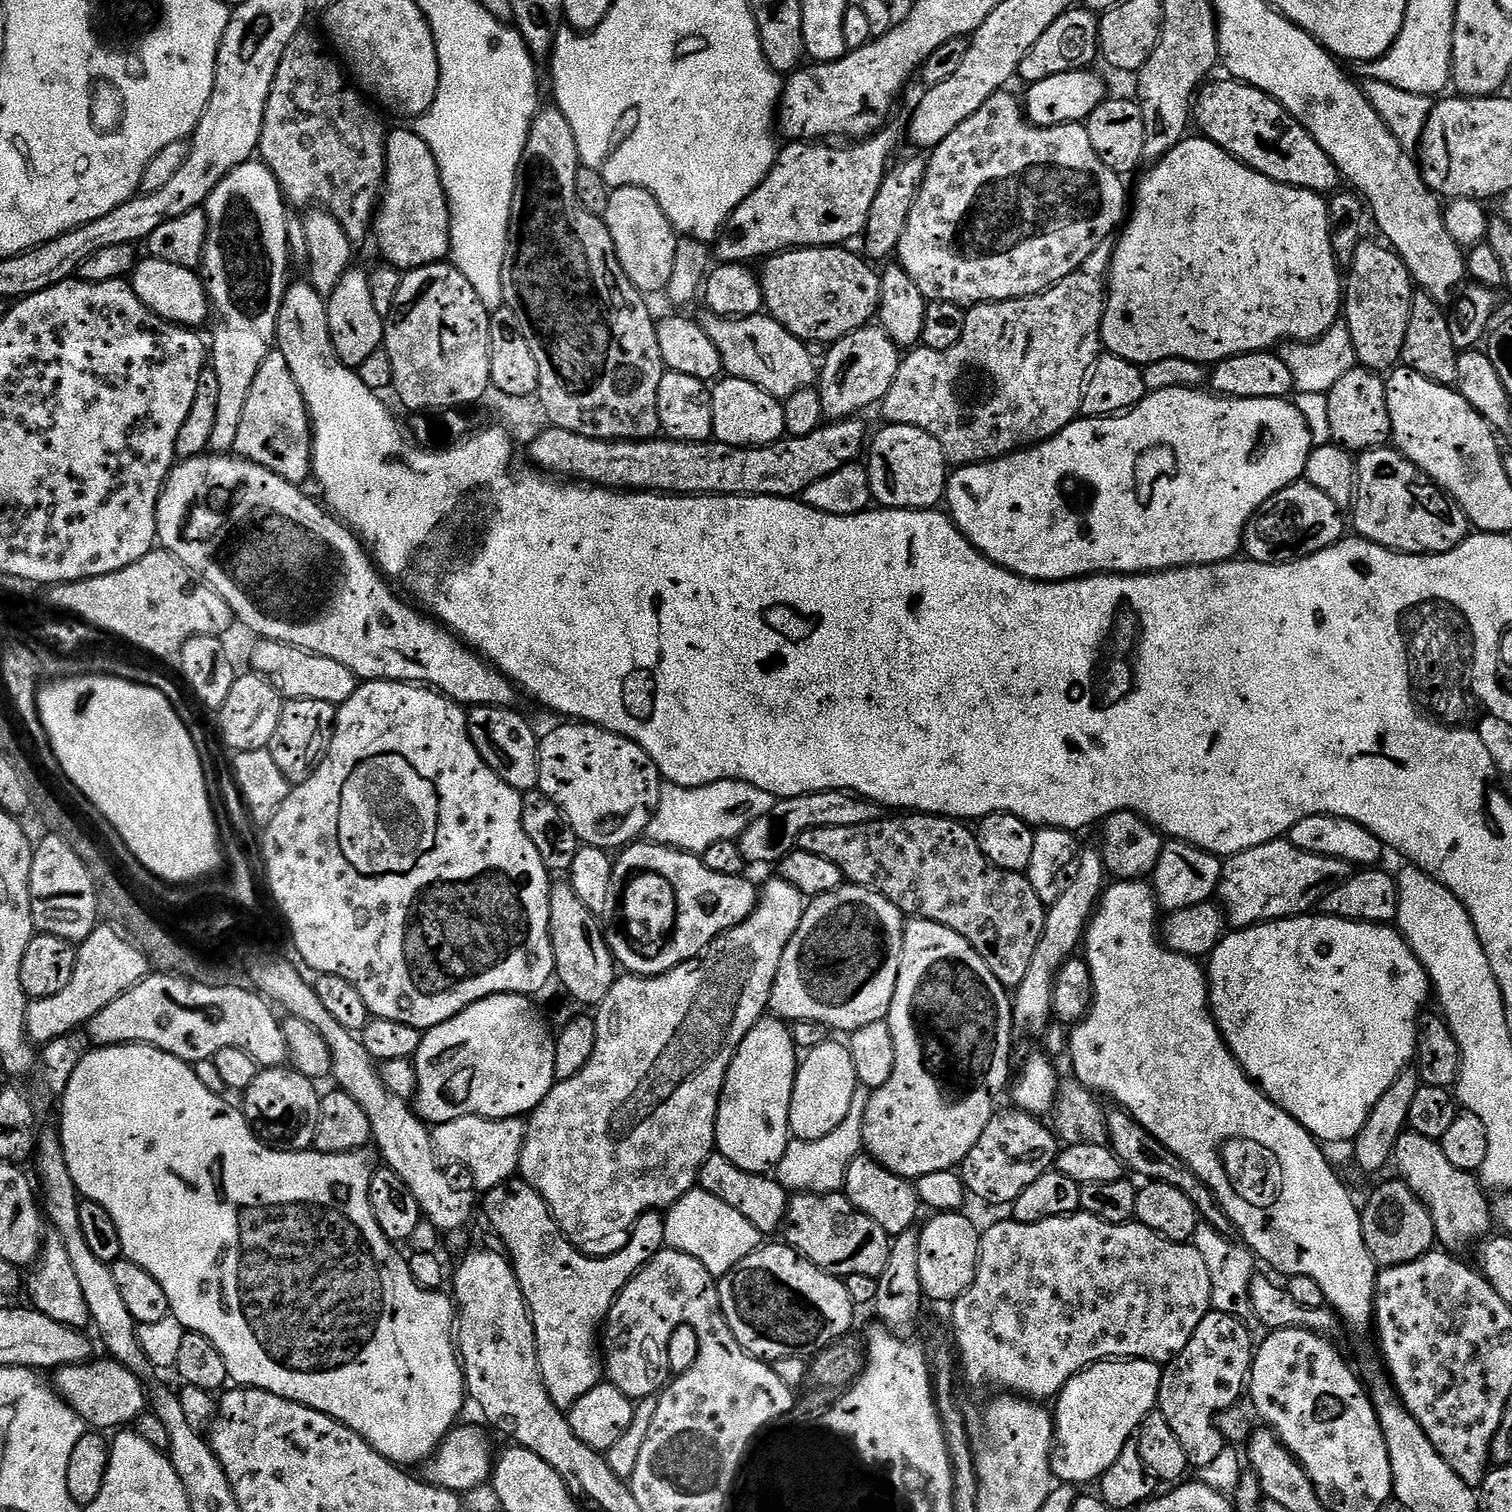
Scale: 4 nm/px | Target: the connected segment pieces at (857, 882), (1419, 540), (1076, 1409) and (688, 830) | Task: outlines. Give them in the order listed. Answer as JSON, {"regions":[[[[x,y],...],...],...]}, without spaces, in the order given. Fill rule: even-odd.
{"regions":[[[[892,814],[889,816],[892,816],[889,820],[881,818],[858,826],[818,826],[814,830],[806,830],[806,834],[800,836],[799,851],[834,862],[834,866],[838,866],[838,870],[842,870],[845,881],[849,885],[857,888],[869,888],[872,892],[882,894],[887,900],[894,902],[894,906],[898,906],[898,910],[903,912],[905,917],[938,922],[938,926],[946,926],[950,930],[954,930],[954,934],[962,934],[962,938],[966,938],[966,942],[970,942],[970,946],[974,946],[974,950],[980,955],[982,962],[986,962],[986,966],[990,966],[990,974],[994,974],[994,978],[998,978],[998,982],[1002,982],[1004,988],[1009,990],[1017,988],[1022,982],[1022,978],[1026,978],[1026,970],[1030,970],[1030,958],[1034,958],[1034,950],[1038,950],[1046,911],[1046,906],[1038,898],[1038,894],[1034,894],[1034,886],[1030,886],[1027,875],[1023,872],[1011,872],[994,866],[994,862],[990,862],[982,854],[976,841],[976,833],[967,823],[954,820],[950,816],[927,814]]],[[[1395,447],[1373,448],[1371,452],[1359,453],[1356,460],[1356,495],[1350,509],[1350,524],[1356,527],[1355,535],[1361,540],[1369,540],[1391,552],[1409,554],[1435,554],[1449,552],[1458,547],[1470,535],[1468,516],[1435,484],[1425,472],[1397,452]]],[[[1101,1360],[1098,1364],[1091,1364],[1089,1368],[1085,1368],[1083,1372],[1078,1373],[1074,1378],[1070,1378],[1070,1382],[1062,1389],[1058,1399],[1055,1401],[1054,1407],[1054,1423],[1056,1425],[1056,1439],[1054,1441],[1054,1451],[1052,1454],[1052,1474],[1060,1484],[1070,1484],[1073,1486],[1081,1486],[1080,1484],[1088,1484],[1099,1481],[1100,1477],[1106,1474],[1106,1470],[1110,1470],[1110,1466],[1114,1466],[1114,1462],[1118,1458],[1118,1454],[1122,1454],[1122,1446],[1126,1446],[1137,1435],[1140,1424],[1145,1420],[1151,1412],[1157,1407],[1156,1399],[1160,1393],[1160,1373],[1161,1365],[1150,1362],[1149,1360]]],[[[723,780],[697,788],[665,783],[660,790],[658,810],[648,823],[647,839],[653,844],[678,848],[682,852],[703,854],[714,842],[736,840],[758,818],[774,810],[777,797],[741,780]]]]}

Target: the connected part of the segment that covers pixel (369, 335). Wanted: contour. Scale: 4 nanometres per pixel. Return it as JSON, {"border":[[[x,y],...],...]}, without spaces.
{"border":[[[353,266],[348,273],[338,282],[338,286],[327,297],[328,329],[334,350],[338,358],[348,368],[359,369],[362,362],[366,362],[369,354],[374,354],[384,342],[385,317],[380,316],[376,304],[372,301],[372,284],[364,272],[359,272],[359,267]]]}

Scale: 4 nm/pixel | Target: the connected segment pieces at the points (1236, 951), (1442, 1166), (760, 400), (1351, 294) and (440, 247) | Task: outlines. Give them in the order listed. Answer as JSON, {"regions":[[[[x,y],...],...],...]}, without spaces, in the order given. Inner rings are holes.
{"regions":[[[[1305,914],[1288,920],[1270,920],[1267,924],[1255,924],[1249,928],[1229,931],[1220,945],[1212,951],[1206,964],[1208,999],[1212,1017],[1228,1044],[1234,1058],[1244,1068],[1249,1078],[1271,1098],[1283,1112],[1290,1114],[1312,1136],[1321,1142],[1329,1140],[1340,1144],[1343,1140],[1355,1141],[1366,1118],[1374,1110],[1378,1098],[1390,1090],[1401,1072],[1413,1063],[1417,1055],[1417,1023],[1425,1011],[1424,1003],[1433,995],[1432,983],[1414,950],[1404,941],[1395,927],[1386,924],[1361,924],[1358,920],[1343,920],[1337,916]]],[[[1405,1130],[1396,1143],[1394,1168],[1395,1164],[1400,1171],[1397,1172],[1399,1179],[1408,1184],[1410,1190],[1414,1190],[1416,1197],[1430,1210],[1437,1241],[1445,1249],[1468,1248],[1472,1243],[1475,1245],[1483,1241],[1493,1231],[1494,1208],[1489,1193],[1473,1173],[1458,1170],[1458,1166],[1446,1159],[1439,1140],[1431,1140],[1417,1132]]],[[[720,378],[711,385],[714,430],[712,440],[735,448],[765,448],[785,439],[784,406],[779,398],[766,394],[754,382],[742,378]]],[[[1361,239],[1358,250],[1354,250],[1352,273],[1347,273],[1342,288],[1342,316],[1350,330],[1359,367],[1384,374],[1401,363],[1414,281],[1400,255],[1387,243],[1376,240]]],[[[411,127],[396,128],[387,133],[388,174],[384,178],[384,190],[374,221],[374,241],[380,252],[399,270],[421,268],[427,264],[441,263],[450,252],[450,214],[448,199],[442,186],[438,162],[430,154],[430,146]]]]}

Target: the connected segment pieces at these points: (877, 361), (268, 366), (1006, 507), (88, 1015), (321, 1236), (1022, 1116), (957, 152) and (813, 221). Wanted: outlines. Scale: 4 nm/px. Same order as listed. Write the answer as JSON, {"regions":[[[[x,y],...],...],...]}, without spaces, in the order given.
{"regions":[[[[879,326],[859,328],[828,349],[818,372],[818,391],[822,410],[829,421],[859,417],[867,408],[875,409],[894,386],[894,374],[902,359],[901,349]]],[[[279,350],[272,351],[266,362],[262,362],[254,378],[254,386],[250,386],[250,398],[246,398],[246,410],[242,410],[242,422],[238,426],[238,442],[234,452],[241,460],[262,466],[289,480],[291,484],[303,485],[304,479],[309,479],[312,471],[312,422],[308,419],[308,407],[298,382],[294,382],[294,374],[290,374],[290,366],[286,366],[286,358]]],[[[1175,388],[1174,390],[1148,392],[1143,400],[1139,400],[1136,405],[1123,414],[1102,416],[1099,418],[1077,418],[1073,420],[1072,423],[1066,425],[1056,436],[1044,440],[1041,444],[1030,448],[1021,448],[1019,452],[1012,452],[1008,456],[1000,456],[996,460],[987,460],[981,464],[966,464],[957,467],[948,478],[948,486],[946,489],[946,505],[948,504],[948,508],[946,507],[946,512],[958,526],[958,530],[961,534],[963,534],[986,559],[993,560],[998,566],[1002,566],[1006,570],[1010,570],[1019,576],[1024,576],[1027,580],[1046,580],[1049,582],[1053,580],[1077,580],[1079,576],[1099,576],[1101,574],[1138,576],[1141,572],[1167,572],[1170,568],[1192,568],[1196,564],[1220,564],[1223,560],[1231,560],[1241,555],[1242,545],[1244,543],[1244,528],[1248,525],[1254,513],[1262,506],[1262,502],[1274,498],[1274,494],[1278,494],[1278,490],[1295,484],[1296,481],[1301,479],[1304,475],[1306,462],[1310,458],[1314,447],[1312,428],[1308,425],[1307,418],[1291,404],[1292,402],[1293,401],[1288,398],[1282,400],[1278,398],[1234,398],[1233,396],[1213,394],[1211,391],[1201,390],[1200,388]]],[[[97,926],[79,945],[70,983],[63,990],[58,990],[58,994],[50,994],[50,998],[38,998],[29,1003],[26,1014],[28,1040],[43,1046],[60,1036],[83,1029],[94,1018],[94,1014],[140,983],[149,972],[147,956],[131,939],[125,938],[115,927]]],[[[115,1044],[109,1048],[93,1047],[88,1050],[78,1062],[70,1082],[64,1087],[62,1099],[64,1099],[64,1105],[60,1108],[58,1135],[62,1142],[62,1150],[66,1154],[66,1166],[70,1170],[70,1178],[74,1178],[74,1186],[80,1191],[83,1199],[93,1200],[106,1206],[106,1214],[110,1214],[110,1218],[114,1218],[114,1226],[118,1226],[118,1238],[122,1238],[123,1259],[142,1266],[142,1270],[146,1270],[146,1274],[154,1274],[154,1278],[158,1278],[162,1290],[166,1290],[166,1298],[172,1307],[171,1315],[175,1316],[179,1324],[189,1332],[197,1332],[210,1338],[210,1342],[214,1342],[214,1346],[218,1346],[218,1354],[222,1354],[222,1358],[226,1358],[228,1378],[233,1385],[244,1388],[261,1388],[270,1394],[278,1394],[278,1398],[286,1398],[290,1402],[298,1402],[307,1408],[318,1410],[322,1414],[342,1422],[350,1430],[354,1430],[354,1434],[362,1437],[376,1453],[391,1460],[397,1466],[409,1466],[408,1464],[420,1466],[429,1458],[435,1457],[444,1437],[457,1427],[458,1421],[461,1419],[461,1417],[459,1418],[460,1411],[464,1408],[464,1400],[466,1404],[464,1369],[458,1355],[458,1344],[454,1339],[454,1329],[458,1324],[458,1309],[453,1297],[447,1291],[422,1288],[414,1278],[414,1274],[410,1274],[410,1266],[405,1253],[395,1252],[392,1249],[395,1248],[393,1241],[388,1240],[386,1234],[382,1234],[382,1226],[378,1226],[378,1218],[374,1218],[374,1210],[370,1206],[370,1182],[372,1181],[374,1163],[372,1164],[371,1158],[367,1156],[369,1154],[367,1151],[326,1154],[315,1150],[285,1152],[279,1148],[273,1148],[265,1144],[256,1135],[256,1131],[253,1130],[248,1119],[244,1117],[243,1111],[237,1105],[235,1108],[234,1105],[227,1104],[227,1099],[224,1096],[216,1096],[210,1090],[206,1090],[206,1086],[202,1086],[202,1082],[198,1082],[198,1074],[193,1065],[187,1064],[185,1060],[174,1058],[174,1054],[163,1052],[149,1044]]],[[[1008,1106],[1008,1109],[997,1111],[992,1121],[982,1130],[982,1138],[974,1142],[974,1150],[966,1154],[964,1163],[960,1165],[958,1171],[964,1180],[964,1185],[968,1187],[969,1193],[973,1197],[977,1196],[980,1200],[985,1200],[988,1204],[1004,1204],[1010,1206],[1034,1182],[1037,1178],[1042,1178],[1055,1165],[1058,1155],[1058,1137],[1051,1127],[1039,1116],[1032,1116],[1028,1112],[1023,1112],[1021,1108]]],[[[1001,90],[991,96],[950,138],[943,140],[937,148],[931,149],[928,156],[928,165],[924,181],[920,183],[920,193],[910,210],[910,218],[906,222],[906,230],[900,239],[898,249],[898,262],[914,278],[918,290],[929,302],[941,300],[942,302],[954,302],[965,310],[978,304],[997,304],[1003,300],[1021,300],[1027,296],[1036,296],[1040,292],[1045,292],[1048,288],[1053,288],[1062,278],[1069,276],[1098,246],[1109,239],[1108,235],[1125,223],[1126,204],[1124,208],[1124,184],[1125,181],[1098,154],[1094,154],[1094,146],[1090,143],[1090,134],[1083,123],[1063,124],[1062,126],[1050,126],[1040,128],[1032,124],[1024,113],[1021,101],[1011,96],[1011,91]]],[[[892,122],[872,136],[857,139],[853,148],[835,148],[832,142],[785,143],[777,151],[770,174],[721,228],[714,241],[715,259],[720,264],[744,264],[789,248],[835,248],[855,236],[863,237],[870,206],[900,136],[902,140],[901,125]]]]}

